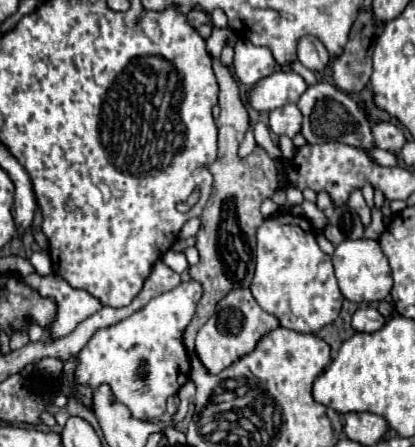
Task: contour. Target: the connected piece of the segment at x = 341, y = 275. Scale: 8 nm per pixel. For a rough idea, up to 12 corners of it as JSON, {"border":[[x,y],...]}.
{"border":[[373,239],[343,241],[333,265],[353,303],[383,301],[391,265]]}

